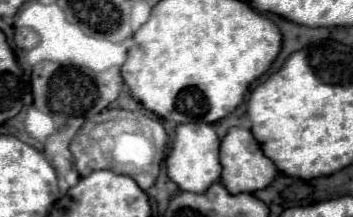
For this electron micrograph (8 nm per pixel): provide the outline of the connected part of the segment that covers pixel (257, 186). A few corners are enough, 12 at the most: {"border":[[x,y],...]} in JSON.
{"border":[[246,128],[220,142],[230,194],[262,190],[276,176]]}

